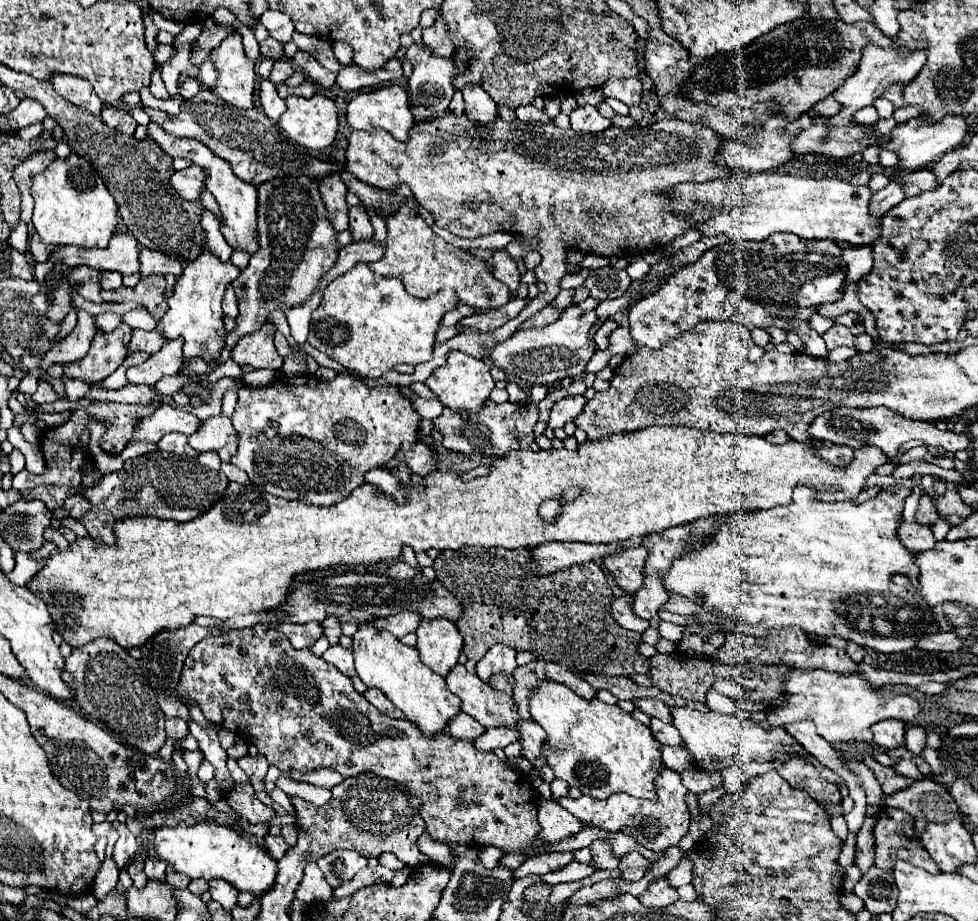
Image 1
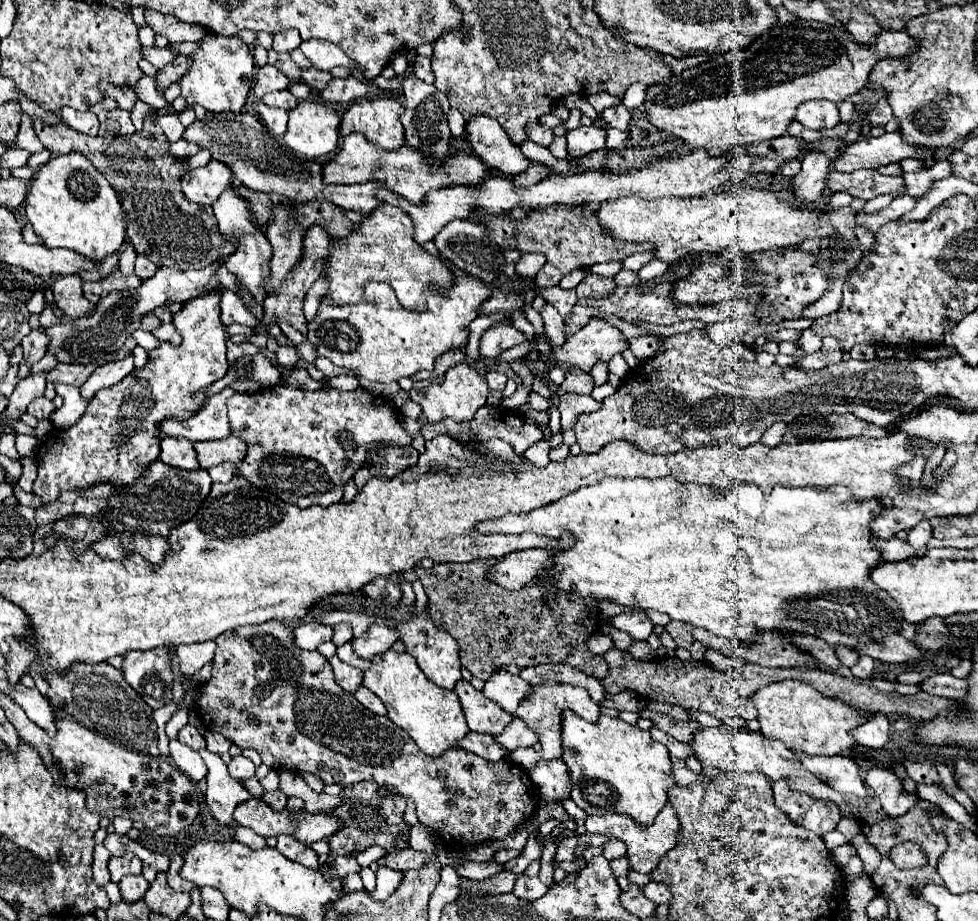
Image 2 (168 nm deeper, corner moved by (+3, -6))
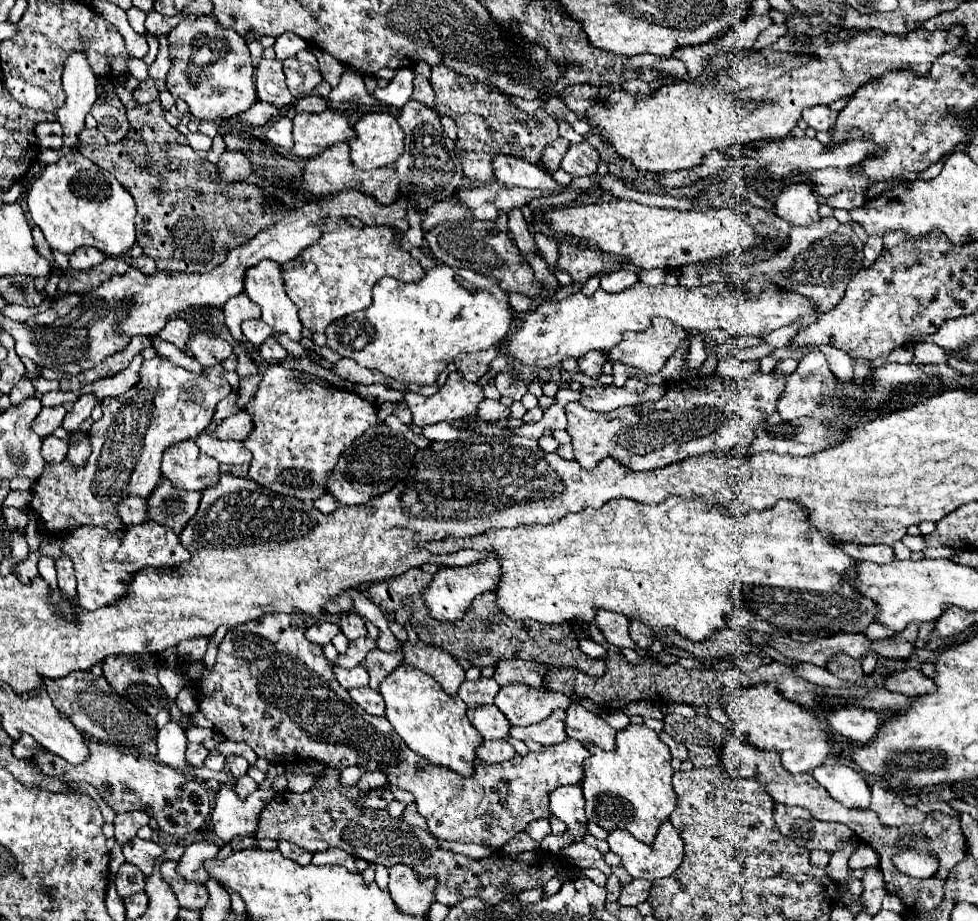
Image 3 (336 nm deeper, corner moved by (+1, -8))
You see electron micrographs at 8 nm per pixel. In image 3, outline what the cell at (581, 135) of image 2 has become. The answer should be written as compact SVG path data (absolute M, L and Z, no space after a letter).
M578 143L578 145L568 147L562 159L562 169L574 177L586 177L586 175L596 173L598 161L600 157L594 147L590 147L588 143Z

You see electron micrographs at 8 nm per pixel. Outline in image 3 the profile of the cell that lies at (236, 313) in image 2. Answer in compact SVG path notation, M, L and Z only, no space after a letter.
M262 319L244 321L244 323L242 323L242 333L244 333L244 337L246 337L252 345L256 345L256 347L260 347L260 345L272 335L270 327L266 327L266 323L264 323Z

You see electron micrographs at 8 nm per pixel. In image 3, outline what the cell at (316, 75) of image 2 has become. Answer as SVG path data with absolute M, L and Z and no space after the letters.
M310 47L310 51L312 51L312 53L314 53L314 57L318 59L318 69L320 69L322 77L324 77L332 87L336 87L346 67L344 67L342 63L338 63L338 59L334 59L332 55L328 55L328 53L326 53L326 51L322 51L322 49Z

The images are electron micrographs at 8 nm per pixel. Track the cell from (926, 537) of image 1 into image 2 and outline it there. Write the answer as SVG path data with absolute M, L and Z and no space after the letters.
M892 537L892 539L876 539L874 545L882 553L882 559L884 561L904 561L904 559L916 557L914 547L910 547L908 541L902 541L898 537Z

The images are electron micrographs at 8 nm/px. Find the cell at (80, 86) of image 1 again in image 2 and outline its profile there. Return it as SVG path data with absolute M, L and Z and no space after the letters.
M62 107L60 109L60 117L66 125L70 125L72 129L86 133L86 135L98 135L98 117L94 113L78 113L76 109L70 107Z

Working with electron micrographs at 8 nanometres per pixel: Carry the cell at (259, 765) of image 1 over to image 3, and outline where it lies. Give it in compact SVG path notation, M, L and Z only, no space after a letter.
M230 755L230 757L226 757L226 765L228 765L230 771L234 773L234 777L242 777L242 775L246 775L246 771L248 771L248 761L246 761L244 757Z

